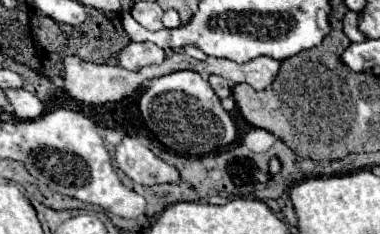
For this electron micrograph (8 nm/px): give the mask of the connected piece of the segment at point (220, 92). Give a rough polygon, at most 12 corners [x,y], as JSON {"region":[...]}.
{"region":[[212,75],[208,79],[220,99],[230,97],[232,83]]}

